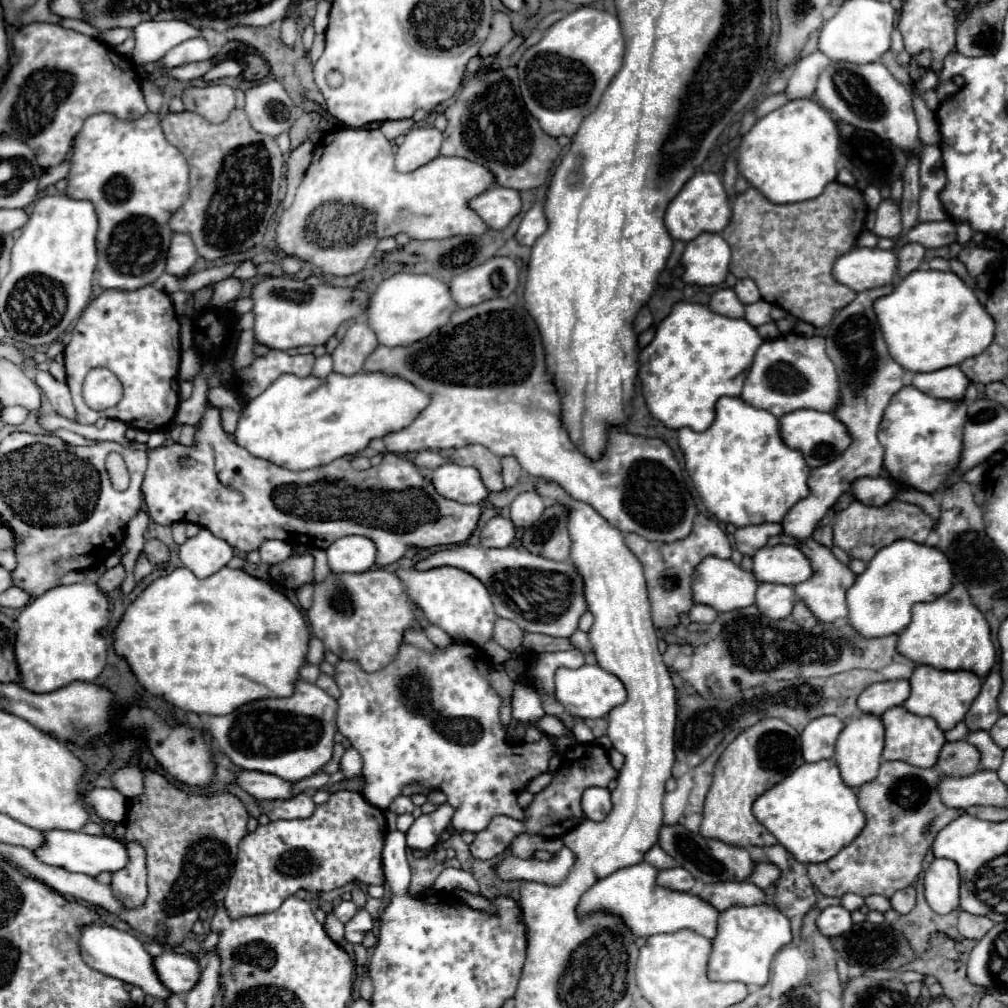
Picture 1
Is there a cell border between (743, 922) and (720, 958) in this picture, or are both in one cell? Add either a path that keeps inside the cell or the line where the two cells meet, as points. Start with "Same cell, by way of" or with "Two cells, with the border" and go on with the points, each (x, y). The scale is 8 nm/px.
Same cell, by way of (736, 911), (730, 919), (718, 956)

